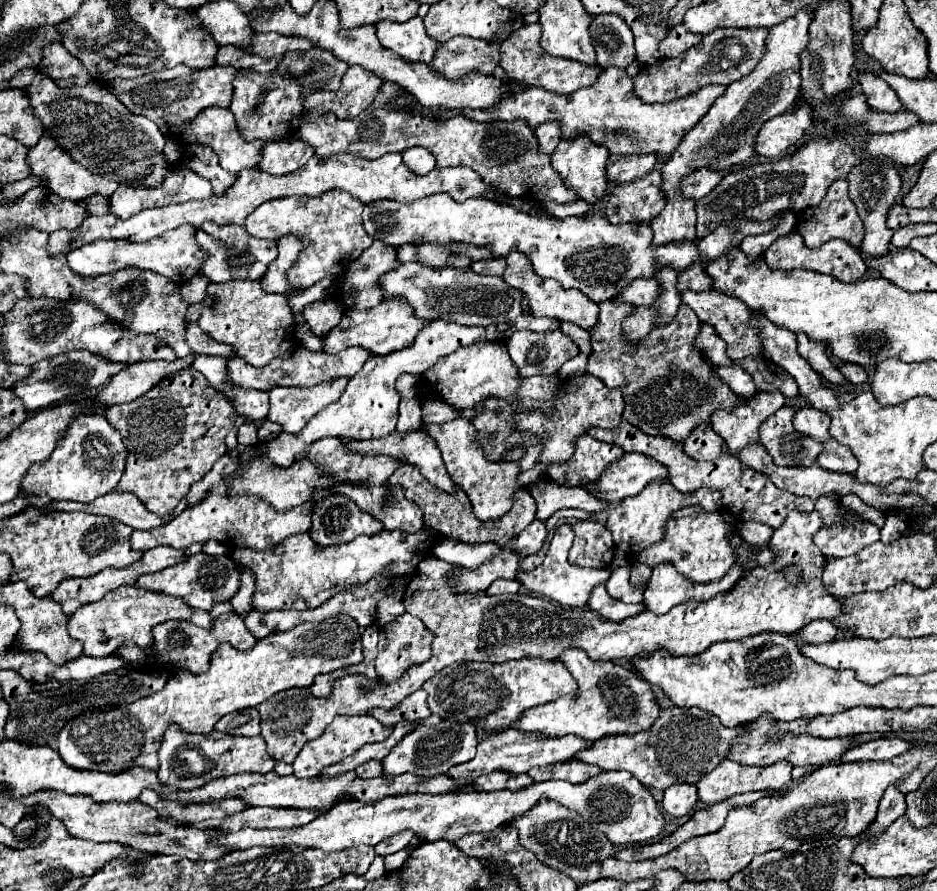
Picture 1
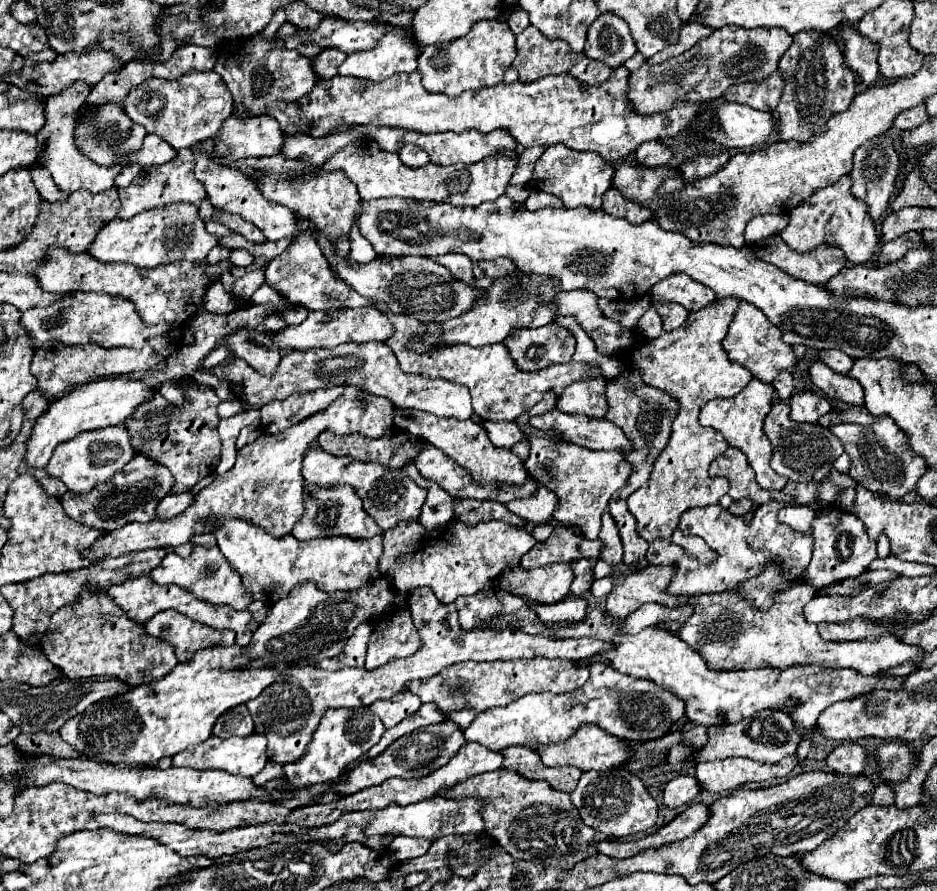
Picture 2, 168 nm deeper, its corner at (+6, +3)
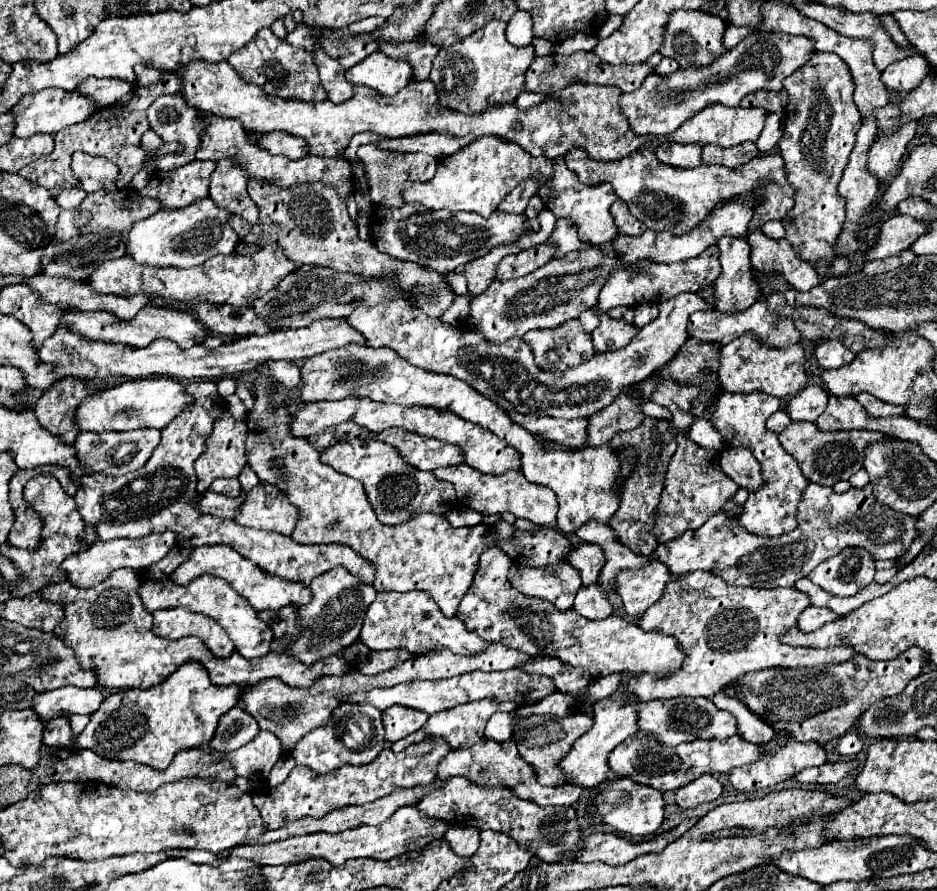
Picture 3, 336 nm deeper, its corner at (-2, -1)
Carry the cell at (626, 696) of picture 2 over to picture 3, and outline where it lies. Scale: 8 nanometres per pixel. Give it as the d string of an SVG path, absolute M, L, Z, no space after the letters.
M677 697L667 701L649 701L649 703L639 703L635 699L629 699L629 703L639 713L639 729L653 733L663 745L669 747L677 747L679 743L695 739L725 739L737 735L737 719L729 711L717 709L711 703L711 699L705 697L695 697L695 699Z

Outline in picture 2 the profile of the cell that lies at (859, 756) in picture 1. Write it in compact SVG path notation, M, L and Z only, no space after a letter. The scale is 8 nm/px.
M845 743L839 745L831 755L827 757L827 765L835 773L849 773L849 775L859 775L863 767L867 765L867 753L865 747L859 743Z

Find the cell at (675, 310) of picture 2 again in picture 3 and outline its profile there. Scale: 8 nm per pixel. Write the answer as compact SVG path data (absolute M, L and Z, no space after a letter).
M757 299L755 305L751 305L749 309L741 311L741 313L717 313L715 309L697 311L691 315L687 331L689 331L689 337L695 337L699 341L711 341L711 343L721 341L721 345L727 345L729 341L733 341L735 337L741 337L745 333L753 333L767 347L789 347L789 345L799 343L799 339L801 339L801 333L797 331L793 321L769 313L763 299Z

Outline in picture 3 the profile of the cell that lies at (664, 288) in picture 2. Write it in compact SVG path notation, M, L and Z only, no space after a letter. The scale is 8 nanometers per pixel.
M681 293L679 297L659 303L657 319L645 325L637 337L625 345L625 349L617 349L613 353L595 353L591 361L557 373L545 373L537 369L531 349L521 337L503 341L499 345L489 343L477 331L459 327L455 329L447 323L441 323L437 317L427 317L419 307L403 297L375 307L361 305L347 317L347 323L363 333L365 345L389 347L425 371L457 377L481 395L489 397L495 405L501 405L505 411L577 419L605 409L625 387L643 381L655 369L671 361L677 349L687 341L689 315L701 309L709 309L709 305L697 293Z

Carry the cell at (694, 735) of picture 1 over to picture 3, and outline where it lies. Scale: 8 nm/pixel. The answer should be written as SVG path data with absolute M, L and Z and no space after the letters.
M531 715L515 725L513 741L517 743L521 759L525 759L533 767L537 781L541 781L541 785L559 785L559 761L565 757L565 753L569 753L573 741L581 737L585 731L589 731L591 725L593 719L587 715L565 715L561 719L557 715Z

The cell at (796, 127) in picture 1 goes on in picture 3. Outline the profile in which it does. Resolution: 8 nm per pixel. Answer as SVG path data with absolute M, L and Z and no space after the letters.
M707 105L705 109L701 109L701 113L695 113L695 117L691 117L689 121L685 121L685 125L681 125L677 131L667 135L667 141L675 141L675 143L715 143L721 147L729 147L729 145L739 145L743 141L757 141L763 125L765 125L765 109L743 109L743 107L725 107L725 105Z

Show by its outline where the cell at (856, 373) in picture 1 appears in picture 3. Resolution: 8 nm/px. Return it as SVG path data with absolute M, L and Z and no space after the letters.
M825 339L815 343L815 357L823 369L839 369L855 359L855 353L837 339Z

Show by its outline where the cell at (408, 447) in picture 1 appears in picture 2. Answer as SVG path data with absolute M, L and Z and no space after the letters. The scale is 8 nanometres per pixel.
M419 441L419 453L415 457L415 465L419 469L419 473L423 473L425 479L437 483L441 489L445 489L451 497L461 497L461 499L479 499L479 501L499 501L499 503L509 503L511 499L517 499L517 497L527 497L527 495L533 495L535 493L535 483L533 481L525 481L523 485L517 485L517 487L501 487L497 489L495 485L477 485L469 473L459 467L455 461L451 461L445 453L441 453L441 449L429 445L427 441Z

